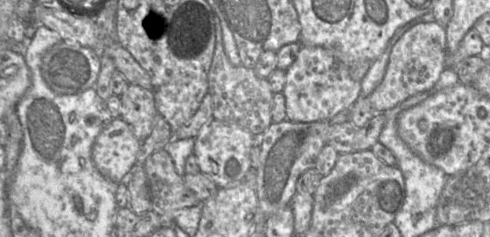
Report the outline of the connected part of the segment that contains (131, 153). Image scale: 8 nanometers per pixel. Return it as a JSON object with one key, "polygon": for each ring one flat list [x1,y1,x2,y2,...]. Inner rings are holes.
{"polygon":[[113,118,94,141,91,150,92,161,104,177,119,184,124,182,133,170,140,146,141,141,134,136,130,126,121,118]]}

